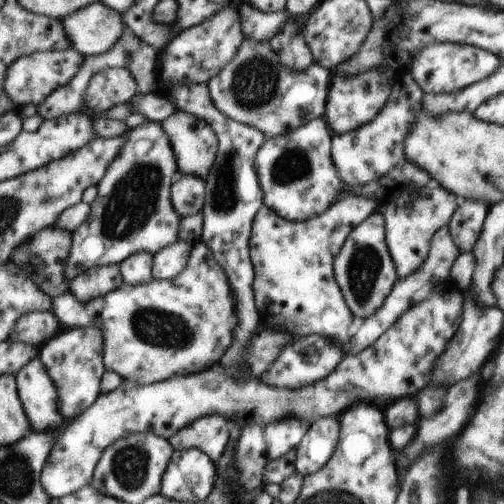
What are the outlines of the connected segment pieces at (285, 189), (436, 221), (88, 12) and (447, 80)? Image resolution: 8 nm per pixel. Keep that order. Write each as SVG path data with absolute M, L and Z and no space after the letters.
M324 118L294 128L284 136L266 139L256 154L256 172L264 205L286 220L303 221L322 214L342 194L342 180L331 157L331 129Z
M433 181L426 187L397 191L385 200L381 213L384 217L385 241L398 277L404 278L424 264L436 232L448 226L461 199L444 186Z
M104 3L88 4L75 15L60 20L67 29L74 47L85 56L100 56L110 52L125 34L120 13Z
M439 42L428 45L411 60L409 71L424 93L440 94L462 90L492 76L502 60L499 56L469 44Z

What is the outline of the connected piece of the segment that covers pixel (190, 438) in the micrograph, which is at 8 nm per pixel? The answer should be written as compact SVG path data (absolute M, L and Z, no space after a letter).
M212 414L196 420L190 427L183 428L169 438L174 450L188 450L199 448L203 450L215 462L222 458L228 442L230 442L230 430L233 424L224 416Z

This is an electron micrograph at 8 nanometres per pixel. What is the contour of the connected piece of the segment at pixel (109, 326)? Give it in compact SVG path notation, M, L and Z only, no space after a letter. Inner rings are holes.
M202 241L195 243L187 268L176 279L152 279L146 284L126 284L110 295L84 304L70 290L59 298L54 298L52 311L59 317L65 328L88 328L98 326L105 334L104 364L116 372L122 380L151 385L175 376L191 375L206 371L220 363L228 346L235 343L235 331L240 324L239 312L234 310L232 288L227 272L215 259L209 245Z

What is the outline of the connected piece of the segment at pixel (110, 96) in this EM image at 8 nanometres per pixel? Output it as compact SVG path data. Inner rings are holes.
M124 67L107 68L91 79L88 90L88 114L110 111L128 103L138 91L135 77Z

